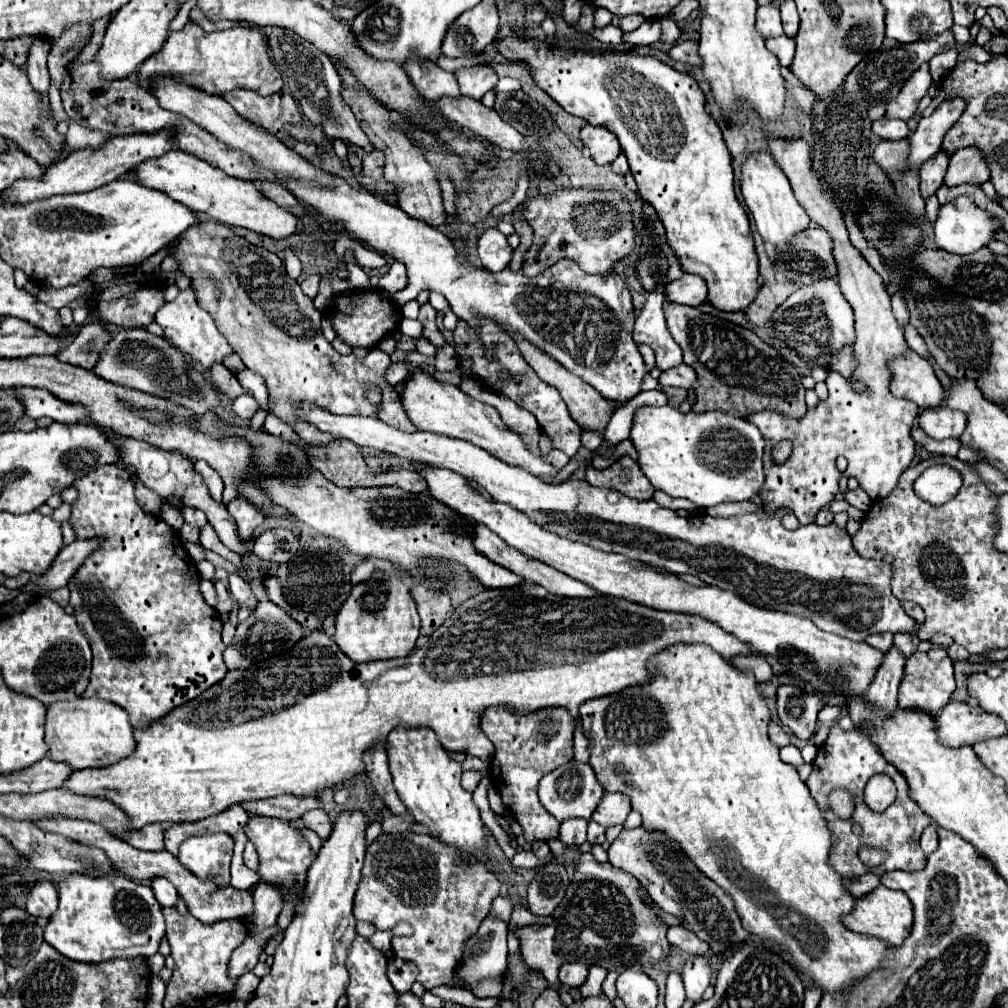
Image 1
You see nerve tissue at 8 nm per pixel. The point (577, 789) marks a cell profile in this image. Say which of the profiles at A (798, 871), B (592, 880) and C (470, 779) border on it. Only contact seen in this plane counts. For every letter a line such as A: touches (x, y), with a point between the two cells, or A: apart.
A: touches (597, 777)
B: apart
C: apart

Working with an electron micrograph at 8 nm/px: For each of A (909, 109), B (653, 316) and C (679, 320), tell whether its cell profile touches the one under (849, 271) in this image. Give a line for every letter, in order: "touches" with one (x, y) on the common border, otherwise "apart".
A: apart
B: apart
C: touches (777, 412)

